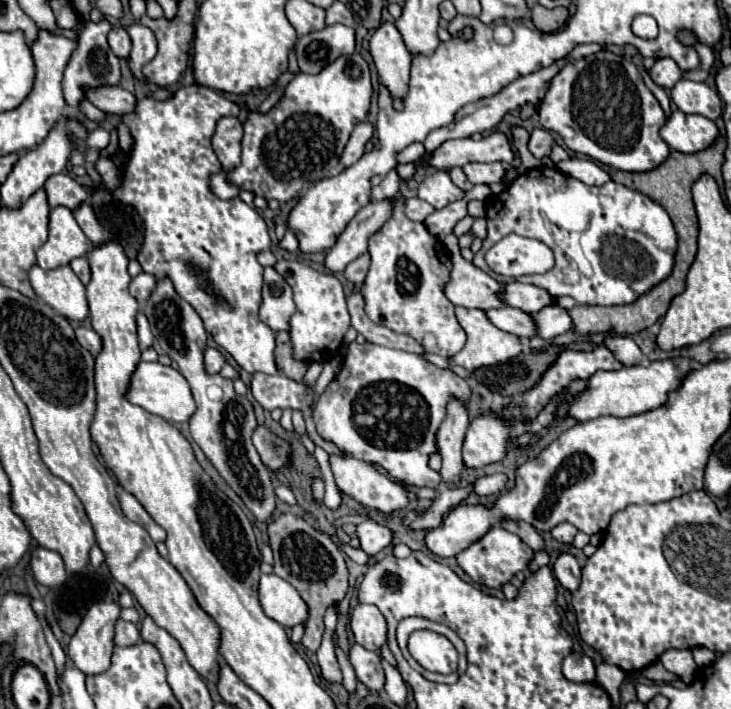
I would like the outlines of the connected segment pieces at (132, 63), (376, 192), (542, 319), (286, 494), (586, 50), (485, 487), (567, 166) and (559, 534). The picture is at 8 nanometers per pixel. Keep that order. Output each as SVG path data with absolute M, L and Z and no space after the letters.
M133 23L125 29L133 41L133 49L131 49L131 57L129 57L129 69L133 71L133 75L139 81L145 81L145 77L141 77L141 67L151 61L157 53L157 41L155 35L149 27L141 25L141 23Z
M391 169L381 181L381 185L373 187L373 201L395 197L397 193L399 193L399 175L397 175L397 169Z
M549 305L539 313L531 313L535 321L535 335L541 339L553 339L569 331L569 313L557 305Z
M271 473L271 477L273 477L273 485L275 485L275 493L277 493L277 497L279 497L283 503L295 507L295 505L297 505L297 499L295 499L295 495L291 493L291 489L287 489L285 485L281 485L281 483L275 479L275 473Z
M591 43L591 45L579 45L579 47L575 47L575 49L571 51L569 59L571 59L571 61L573 61L573 59L581 59L581 57L587 57L587 55L597 53L597 51L601 51L601 49L603 49L603 45L595 45L595 43Z
M493 473L493 475L483 475L473 481L473 489L477 495L487 497L487 495L497 495L505 489L507 485L507 475L503 473Z
M569 159L569 161L559 161L557 169L585 185L603 185L609 181L607 171L603 171L595 161L587 159Z
M559 523L559 525L551 531L551 535L553 535L559 543L571 545L571 543L573 543L573 537L577 535L577 529L575 529L571 523Z

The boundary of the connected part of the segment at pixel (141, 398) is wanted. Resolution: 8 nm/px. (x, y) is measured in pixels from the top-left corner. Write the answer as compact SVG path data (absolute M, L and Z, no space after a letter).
M141 361L137 365L137 371L133 373L133 379L131 379L127 399L131 403L143 407L151 415L159 415L159 417L163 417L165 421L171 421L171 423L189 421L189 417L193 415L193 409L195 409L195 401L193 401L191 387L189 387L187 379L175 367L165 367L161 363Z

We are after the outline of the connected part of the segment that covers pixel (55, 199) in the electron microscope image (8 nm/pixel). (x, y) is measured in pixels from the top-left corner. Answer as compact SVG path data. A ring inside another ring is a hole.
M59 173L59 175L49 177L49 181L45 183L45 191L49 197L51 209L63 205L63 207L75 211L81 203L89 201L89 193L83 189L83 185L79 185L67 173Z

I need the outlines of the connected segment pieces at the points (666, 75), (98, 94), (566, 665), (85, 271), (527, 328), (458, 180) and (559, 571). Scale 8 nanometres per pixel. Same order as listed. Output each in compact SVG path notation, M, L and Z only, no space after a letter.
M669 57L665 59L657 59L655 65L647 71L649 77L653 79L653 83L665 87L665 89L671 89L679 79L681 79L681 69L677 67L677 63Z
M101 85L95 89L85 87L83 95L101 111L115 115L125 115L135 105L135 95L125 91L121 85Z
M571 653L563 661L563 675L573 683L593 683L595 681L595 663L587 655Z
M77 257L77 259L73 259L69 265L71 265L71 269L75 271L75 275L83 281L83 285L87 285L89 279L91 279L91 269L89 269L87 257Z
M503 305L499 309L487 309L485 315L497 329L505 333L513 333L517 337L533 337L533 321L529 321L529 315L521 313L521 309Z
M453 167L453 169L449 171L449 175L451 175L453 183L455 183L457 187L461 187L463 191L469 191L469 189L473 189L471 181L465 177L465 173L463 173L463 169L461 169L461 167Z
M563 553L557 557L555 565L553 565L553 573L557 577L557 581L569 589L571 593L579 589L579 583L581 583L581 567L577 563L577 559L569 553Z

